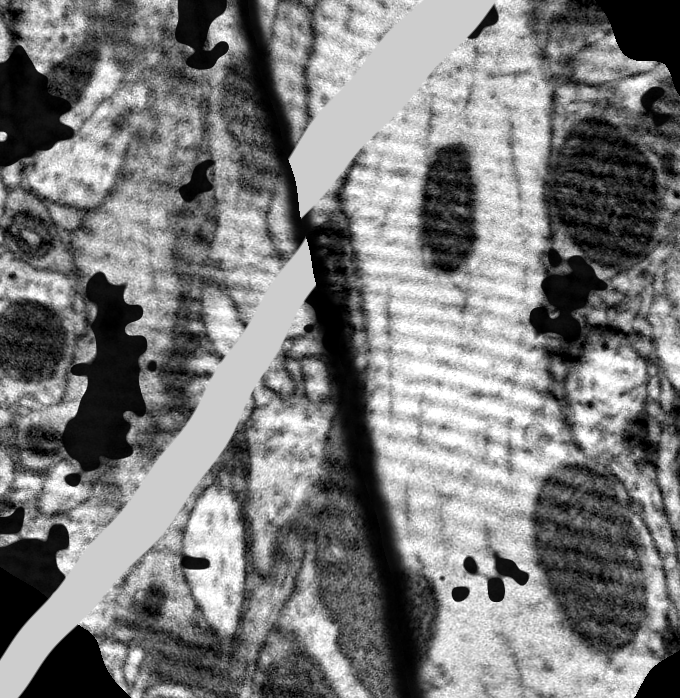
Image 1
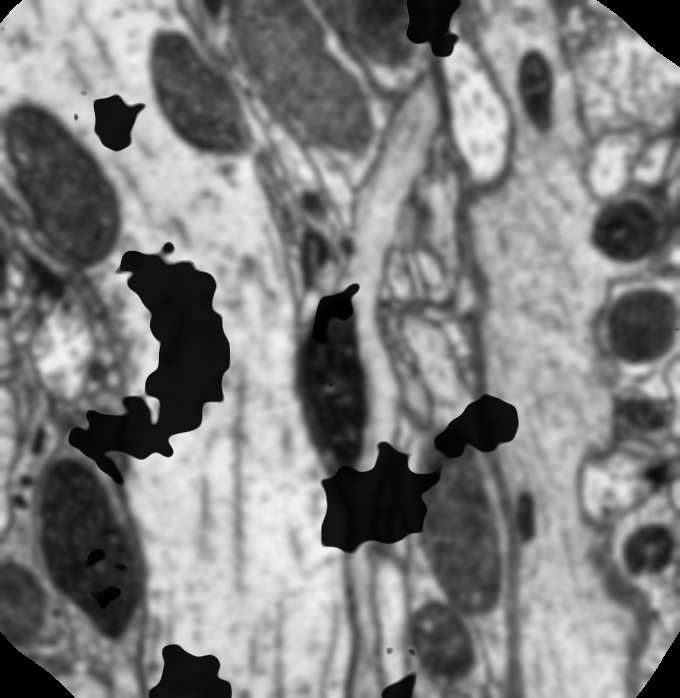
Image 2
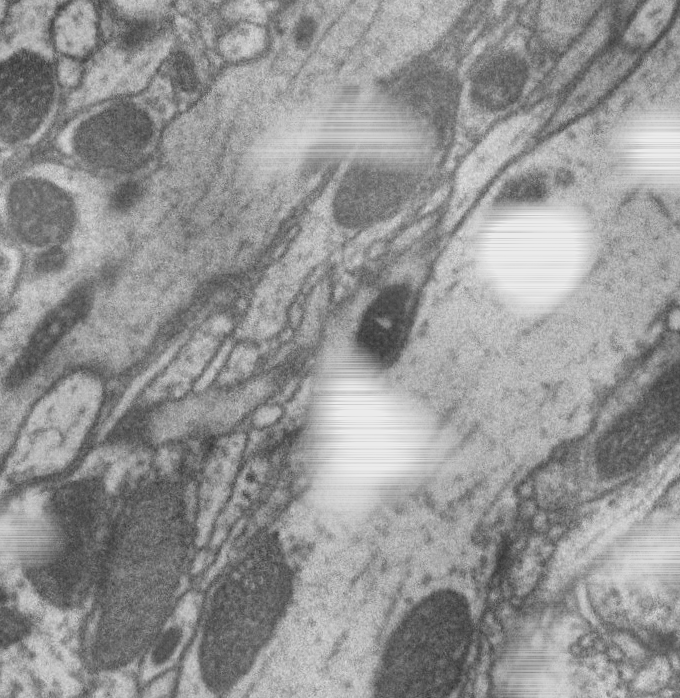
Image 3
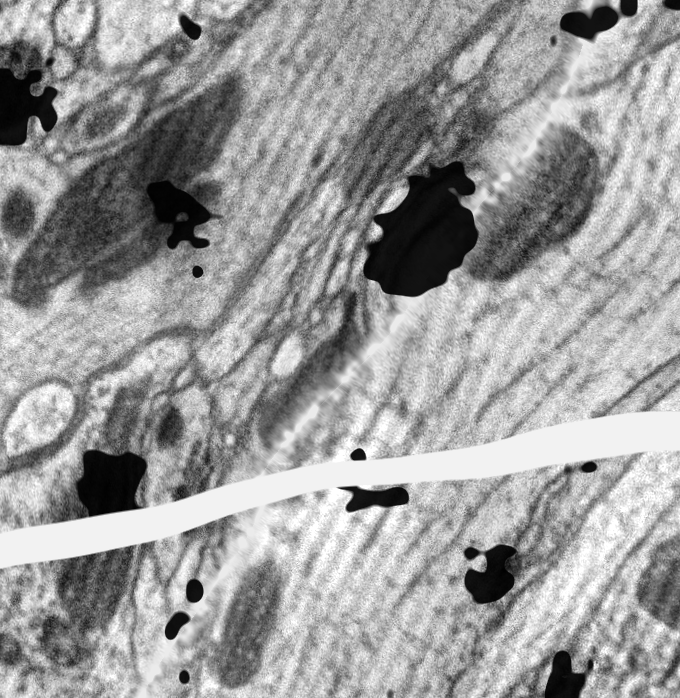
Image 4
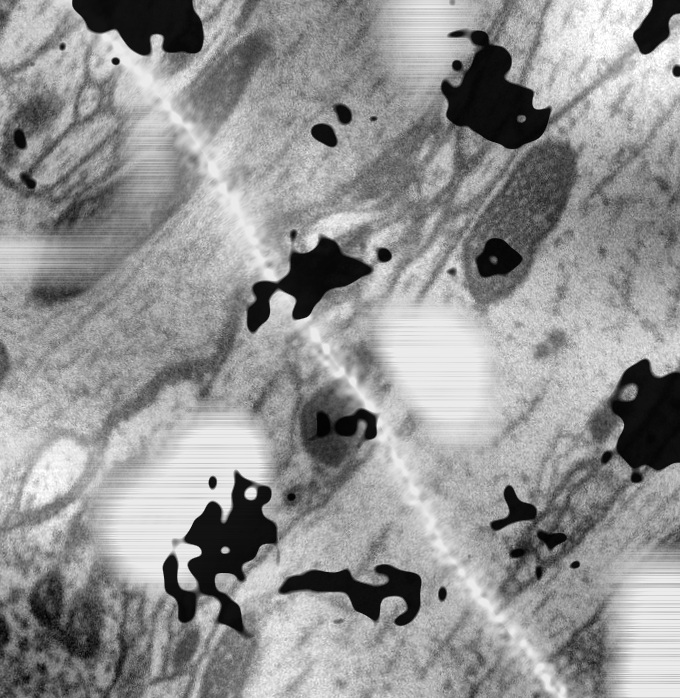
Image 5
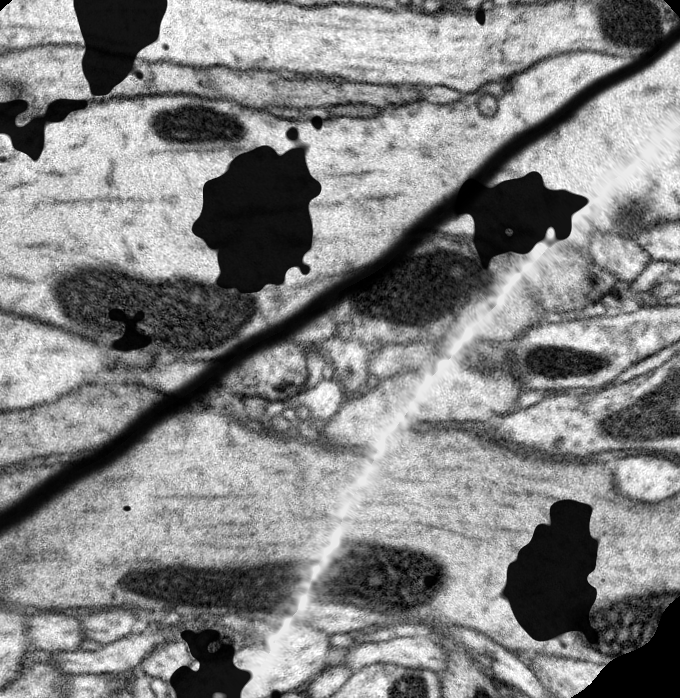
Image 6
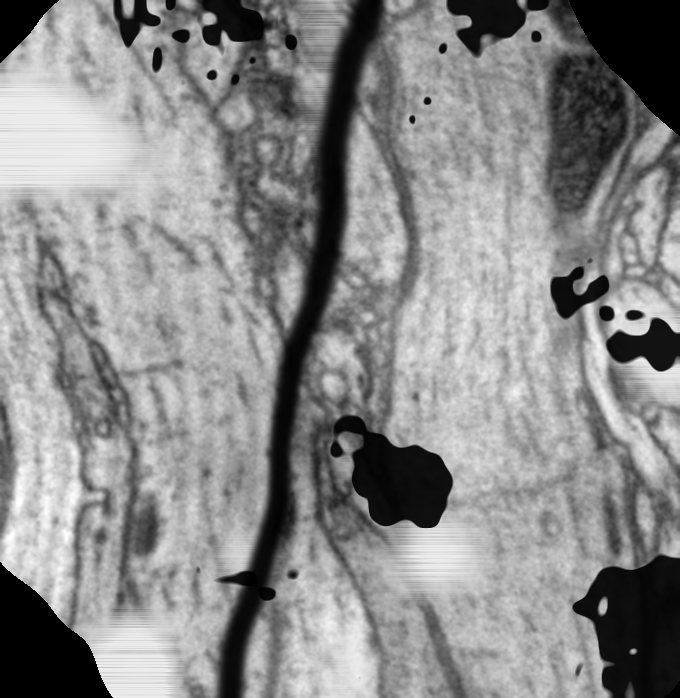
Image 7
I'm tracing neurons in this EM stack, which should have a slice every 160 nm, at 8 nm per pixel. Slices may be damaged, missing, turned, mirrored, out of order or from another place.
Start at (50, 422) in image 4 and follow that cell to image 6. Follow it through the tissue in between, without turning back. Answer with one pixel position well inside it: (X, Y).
(649, 476)

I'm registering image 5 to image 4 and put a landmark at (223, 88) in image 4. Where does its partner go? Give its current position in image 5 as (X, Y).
(214, 85)

